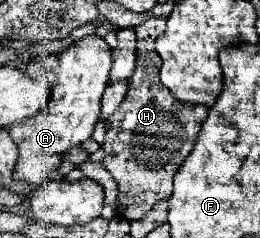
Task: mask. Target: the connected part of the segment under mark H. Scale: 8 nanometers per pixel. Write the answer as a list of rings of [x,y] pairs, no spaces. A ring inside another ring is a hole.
[[[150,17],[136,27],[138,65],[128,81],[124,101],[106,121],[106,141],[102,143],[106,157],[102,159],[102,165],[118,181],[118,215],[128,221],[142,219],[158,201],[172,195],[174,175],[190,155],[198,131],[208,117],[208,107],[184,107],[184,103],[176,103],[172,93],[158,79],[160,61],[154,51],[154,41],[164,33],[164,27],[166,19],[162,17]],[[132,193],[140,193],[140,197],[130,197]]]

